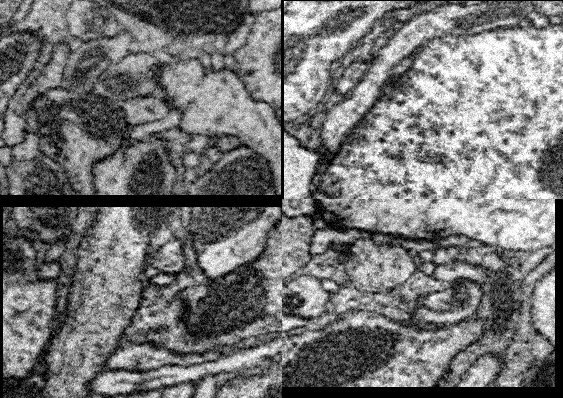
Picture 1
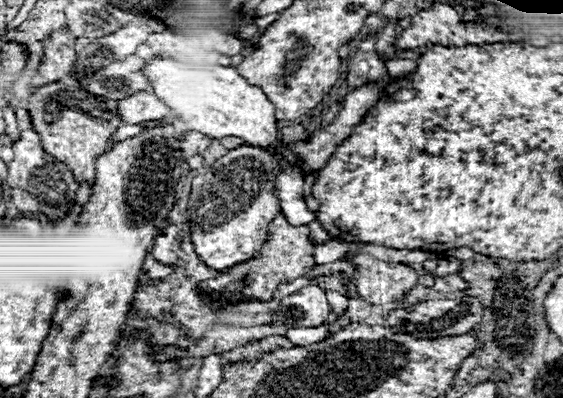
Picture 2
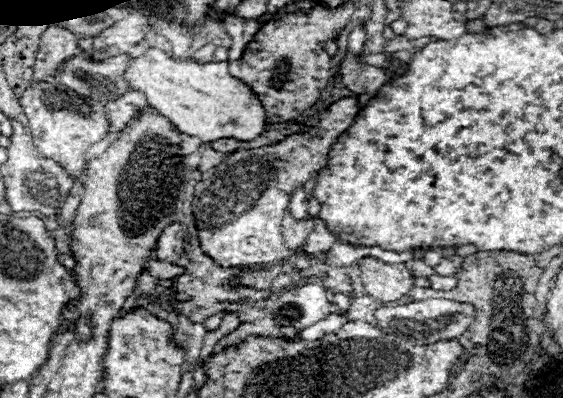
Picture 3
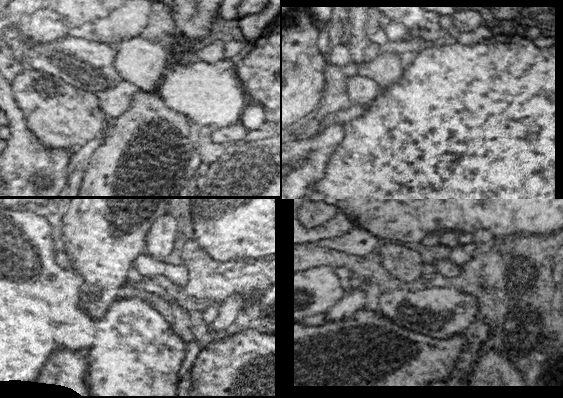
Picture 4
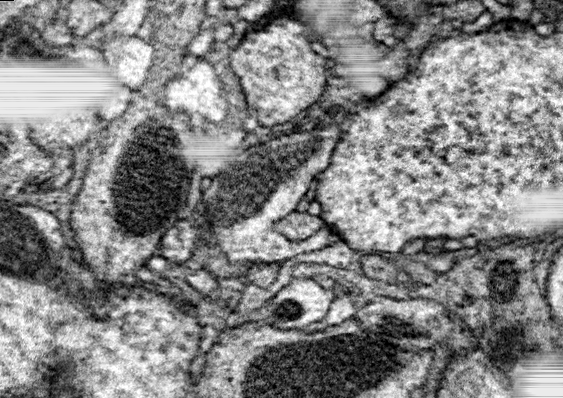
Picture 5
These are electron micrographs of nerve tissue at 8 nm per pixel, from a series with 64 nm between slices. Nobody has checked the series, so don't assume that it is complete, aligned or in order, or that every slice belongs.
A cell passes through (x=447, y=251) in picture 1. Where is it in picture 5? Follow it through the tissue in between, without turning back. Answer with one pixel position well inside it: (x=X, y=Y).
(x=440, y=263)

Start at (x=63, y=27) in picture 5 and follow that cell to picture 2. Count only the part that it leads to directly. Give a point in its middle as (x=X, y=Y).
(x=60, y=53)

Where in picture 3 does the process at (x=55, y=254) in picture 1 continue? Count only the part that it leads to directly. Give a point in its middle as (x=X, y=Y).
(x=70, y=205)

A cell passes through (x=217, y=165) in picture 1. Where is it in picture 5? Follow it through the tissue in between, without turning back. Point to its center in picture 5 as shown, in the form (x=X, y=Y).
(x=269, y=183)

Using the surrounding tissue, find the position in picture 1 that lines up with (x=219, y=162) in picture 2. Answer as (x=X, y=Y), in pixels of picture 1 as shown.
(x=216, y=163)

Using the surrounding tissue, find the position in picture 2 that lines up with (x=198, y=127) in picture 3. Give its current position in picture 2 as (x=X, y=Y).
(x=203, y=122)

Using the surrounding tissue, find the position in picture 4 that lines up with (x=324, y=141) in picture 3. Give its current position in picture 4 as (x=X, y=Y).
(x=321, y=152)

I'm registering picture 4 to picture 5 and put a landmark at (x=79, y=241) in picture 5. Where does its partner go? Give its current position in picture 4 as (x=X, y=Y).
(x=71, y=246)

